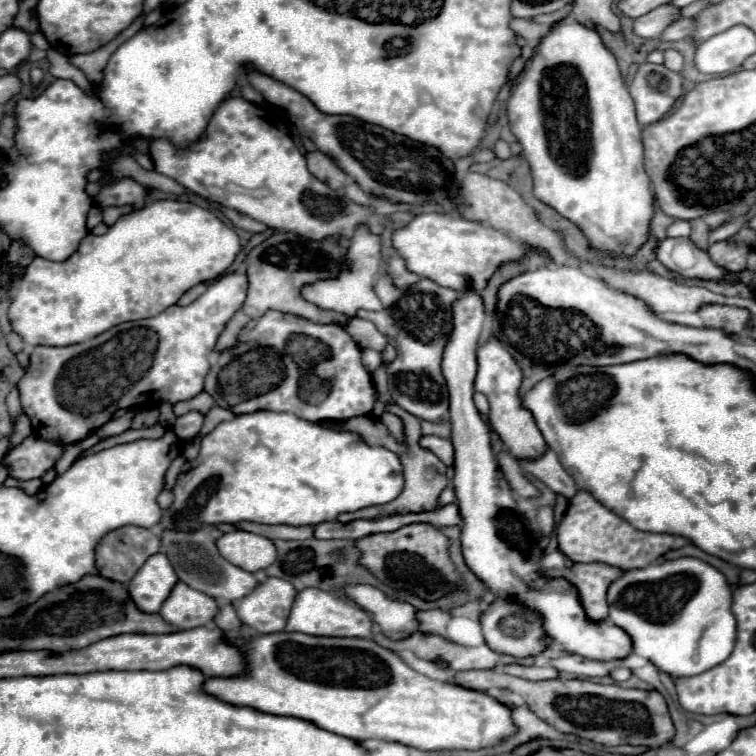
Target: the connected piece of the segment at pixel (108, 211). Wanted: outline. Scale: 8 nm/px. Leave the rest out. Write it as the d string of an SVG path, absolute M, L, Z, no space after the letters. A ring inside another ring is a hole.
M122 205L122 207L106 207L104 209L104 223L106 225L114 225L118 221L120 215L126 215L130 213L134 207L132 205Z

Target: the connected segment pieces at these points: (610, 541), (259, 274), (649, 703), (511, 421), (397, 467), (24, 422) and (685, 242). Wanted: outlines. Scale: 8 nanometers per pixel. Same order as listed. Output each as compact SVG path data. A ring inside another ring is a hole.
M578 491L576 497L570 499L568 511L558 527L558 545L564 555L568 555L574 563L592 563L602 561L620 569L642 569L644 565L656 563L664 553L672 549L684 547L688 541L678 535L662 535L662 533L644 533L628 525L622 517L606 509L600 501L596 501L590 493Z
M274 233L272 237L262 241L258 247L254 247L246 255L246 277L248 277L246 301L228 321L224 333L218 337L216 351L224 351L224 349L236 345L238 335L246 327L246 323L250 319L260 319L270 309L282 311L282 313L292 313L292 315L310 319L312 323L344 323L346 315L320 309L300 297L300 287L304 283L336 277L338 263L342 261L344 253L346 253L346 249L340 245L338 239L310 241L310 239L292 235L292 233Z
M492 669L458 673L458 683L476 691L502 687L520 693L530 709L546 723L554 725L562 733L574 733L600 745L646 745L654 749L674 737L674 725L668 715L666 701L658 691L624 689L620 685L600 685L586 679L524 681L522 677L496 673Z
M488 339L486 343L482 343L476 351L476 357L478 357L478 373L474 379L474 389L484 393L490 401L488 417L490 417L494 431L500 435L500 439L504 441L510 455L514 455L516 459L532 461L536 457L542 457L548 447L546 447L542 433L538 431L538 427L534 423L532 413L520 405L518 389L520 389L520 381L522 381L522 371L518 369L516 361L496 339Z
M256 411L220 423L202 439L200 455L192 463L196 465L190 471L180 473L176 479L176 485L172 489L174 501L160 519L162 531L188 529L188 533L192 533L198 529L214 527L218 523L236 525L240 521L292 527L318 525L322 521L336 519L346 511L358 511L362 507L388 503L398 497L404 485L402 465L396 453L384 447L368 447L354 433L326 429L292 413L274 411ZM210 483L218 483L218 489L210 491Z
M20 415L20 419L18 419L18 423L16 423L16 431L14 431L14 435L12 435L12 441L10 441L10 449L14 447L14 445L18 445L24 437L28 437L32 433L32 427L30 427L30 419L26 417L26 415Z
M666 237L664 241L658 241L654 253L662 265L686 279L740 283L740 273L732 273L726 267L714 263L710 253L700 249L694 241L690 241L690 237Z

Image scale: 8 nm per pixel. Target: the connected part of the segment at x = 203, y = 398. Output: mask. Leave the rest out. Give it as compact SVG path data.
M202 391L202 393L198 393L196 397L192 397L192 399L188 399L188 401L182 401L182 403L178 403L178 405L174 405L174 415L178 417L178 415L184 415L184 413L188 413L188 411L198 411L198 413L206 415L206 413L210 411L212 405L214 405L212 395L206 393L206 391Z

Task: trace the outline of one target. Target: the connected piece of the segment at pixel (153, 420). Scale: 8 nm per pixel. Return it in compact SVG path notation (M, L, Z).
M152 407L152 409L144 409L140 411L134 421L132 421L132 429L142 429L142 427L150 427L150 425L156 425L160 419L160 411L158 407Z

